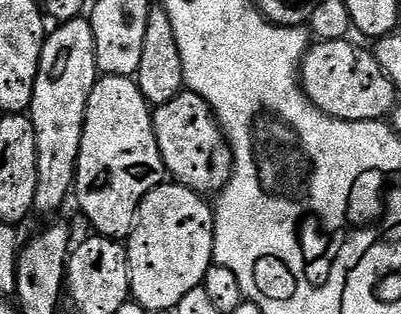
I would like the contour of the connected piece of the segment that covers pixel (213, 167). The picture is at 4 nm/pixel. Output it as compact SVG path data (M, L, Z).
M182 89L181 93L167 100L167 104L156 107L153 110L153 127L168 177L176 185L191 188L202 196L216 196L224 190L233 163L229 160L213 161L220 150L226 149L225 135L221 132L221 125L217 123L213 110L195 91Z

